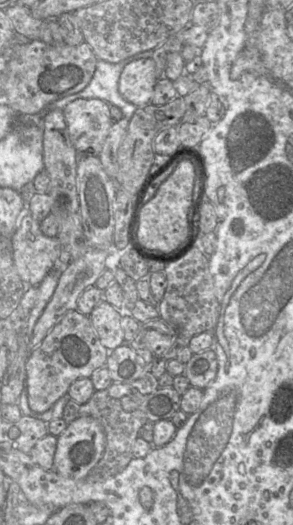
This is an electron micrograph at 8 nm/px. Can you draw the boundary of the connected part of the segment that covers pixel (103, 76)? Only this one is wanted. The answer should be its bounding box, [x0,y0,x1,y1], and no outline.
[45,50,153,120]

